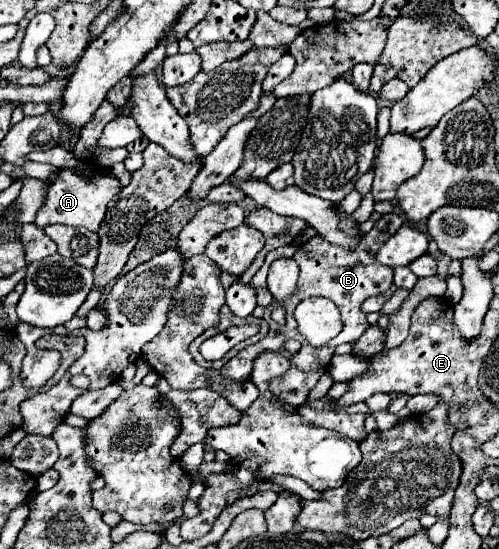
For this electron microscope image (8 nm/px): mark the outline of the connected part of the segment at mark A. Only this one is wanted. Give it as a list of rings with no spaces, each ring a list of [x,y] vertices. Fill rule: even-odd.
[[[59,170],[55,184],[49,186],[47,198],[43,206],[37,212],[35,226],[45,228],[49,224],[67,224],[67,226],[85,226],[87,230],[97,232],[99,224],[105,216],[109,200],[119,192],[119,182],[113,178],[113,174],[99,174],[95,178],[95,184],[89,184],[85,178],[81,178],[75,170]]]

